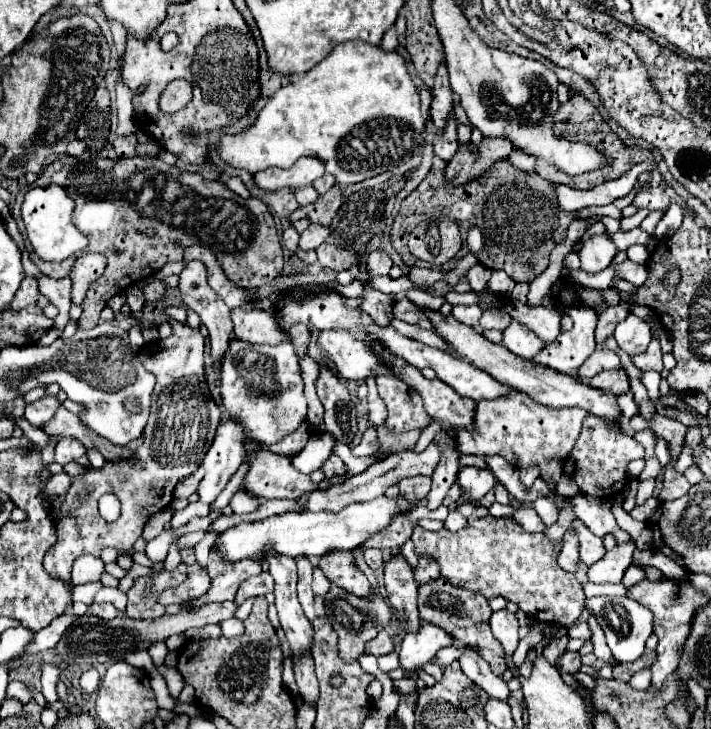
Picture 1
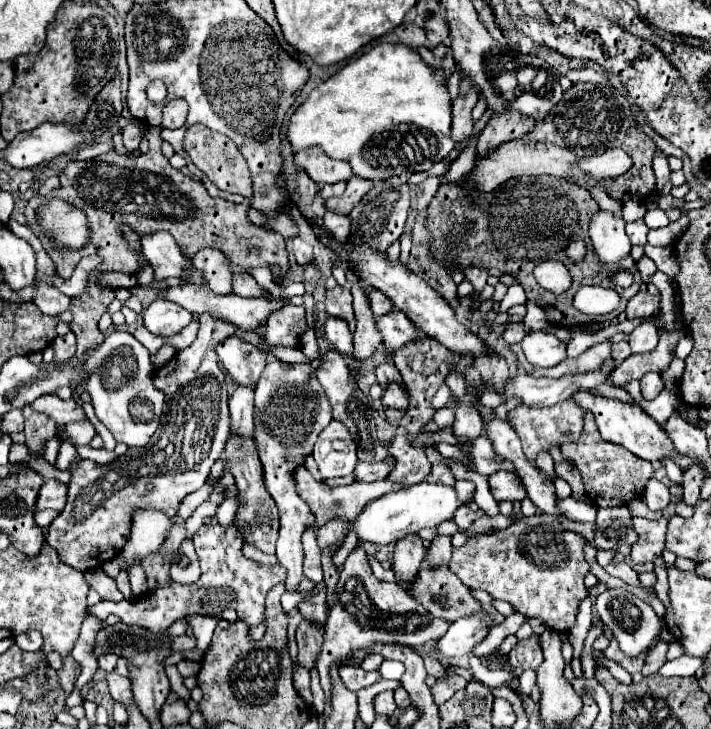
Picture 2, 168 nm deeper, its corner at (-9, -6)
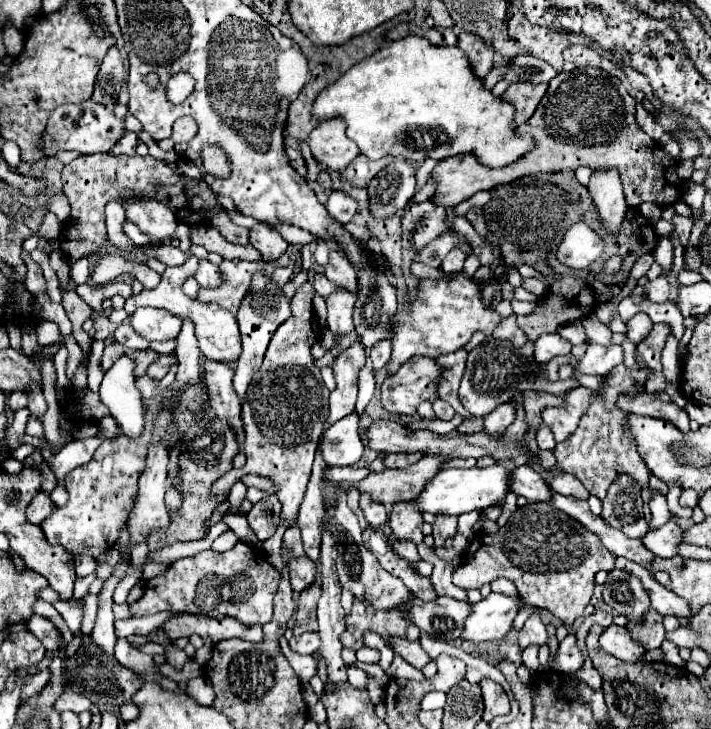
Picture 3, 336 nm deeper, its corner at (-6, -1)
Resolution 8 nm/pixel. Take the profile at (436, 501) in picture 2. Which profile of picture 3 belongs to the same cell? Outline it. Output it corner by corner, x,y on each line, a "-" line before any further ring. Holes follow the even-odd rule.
492,465
486,469
440,469
436,477
432,477
424,489
420,491
420,495
412,501
422,513
434,513
434,515
462,515
466,511
478,511
478,509
486,509
498,501
502,501
508,493
508,479
510,479
510,471
500,467
500,465

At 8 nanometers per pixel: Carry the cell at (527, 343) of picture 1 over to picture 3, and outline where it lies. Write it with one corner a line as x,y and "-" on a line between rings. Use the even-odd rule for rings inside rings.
550,333
550,335
540,335
538,341
534,343
534,359
540,363
550,361
556,355
567,355
571,353
572,345
560,337
558,333

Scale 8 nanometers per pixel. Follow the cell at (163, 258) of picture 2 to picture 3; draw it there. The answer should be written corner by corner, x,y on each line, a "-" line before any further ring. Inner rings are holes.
138,199
138,201
128,201
124,205
126,209
126,217
146,235
150,235
150,243
152,247
158,247
166,241
166,237
174,235
176,231
176,217
174,213
158,203
158,201
146,201
146,199

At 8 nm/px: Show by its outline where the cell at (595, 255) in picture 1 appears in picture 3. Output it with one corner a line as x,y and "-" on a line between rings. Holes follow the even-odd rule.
594,171
588,191
598,209
602,229
610,235
618,235
628,211
618,171

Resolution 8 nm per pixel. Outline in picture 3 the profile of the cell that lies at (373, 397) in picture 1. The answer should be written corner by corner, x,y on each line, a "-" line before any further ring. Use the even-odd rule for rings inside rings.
428,357
408,359
394,375
388,375
380,387
380,403
396,415
412,415
422,399
434,401
434,383
440,377
440,367

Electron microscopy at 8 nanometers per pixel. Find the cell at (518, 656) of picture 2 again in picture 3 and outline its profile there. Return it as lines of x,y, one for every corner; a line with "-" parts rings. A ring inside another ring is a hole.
530,617
524,627
518,631
518,645
520,649
526,649
530,645
544,645
548,641
548,635
546,635
546,629
542,625
542,621
538,617

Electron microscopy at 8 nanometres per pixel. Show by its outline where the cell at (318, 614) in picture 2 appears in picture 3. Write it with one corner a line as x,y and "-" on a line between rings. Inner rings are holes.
302,557
298,561
290,563
290,573
292,573
292,589
294,591
306,591
314,581
316,581
316,563
312,563
308,557

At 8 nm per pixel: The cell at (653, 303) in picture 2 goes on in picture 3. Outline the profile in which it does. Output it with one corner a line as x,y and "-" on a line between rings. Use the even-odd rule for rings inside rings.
660,275
658,279
654,279
654,281
648,281
646,285
644,285
644,297
648,299
648,301
652,301
652,303
664,303
666,299
668,299
668,281
666,281
666,277
664,275

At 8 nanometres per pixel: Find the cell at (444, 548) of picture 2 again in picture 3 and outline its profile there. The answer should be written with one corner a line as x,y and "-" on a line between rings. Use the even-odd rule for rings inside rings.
438,515
434,521
434,547
444,547
444,541
452,535
456,535
458,529
458,517
448,517
448,515

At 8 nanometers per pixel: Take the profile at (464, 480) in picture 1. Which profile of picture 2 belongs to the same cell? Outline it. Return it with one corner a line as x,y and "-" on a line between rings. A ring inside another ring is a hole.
495,472
493,476
489,476
489,484
491,484
491,494
495,496
497,502
501,500
521,502
523,498
527,498
527,490
515,472

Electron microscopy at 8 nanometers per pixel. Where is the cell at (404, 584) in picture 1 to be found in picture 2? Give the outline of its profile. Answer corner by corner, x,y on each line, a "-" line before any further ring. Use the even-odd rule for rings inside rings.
417,534
403,536
403,540
395,544
393,570
397,574
399,584
403,584
405,588
407,584
411,584
411,580
415,580
415,572
419,572
421,568
423,554
425,554
425,546

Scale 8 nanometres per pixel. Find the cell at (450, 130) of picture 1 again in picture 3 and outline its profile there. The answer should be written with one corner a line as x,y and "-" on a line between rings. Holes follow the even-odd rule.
460,33
458,47
462,51
466,51
472,73
476,75
476,79
484,79
494,65
494,49
472,33

